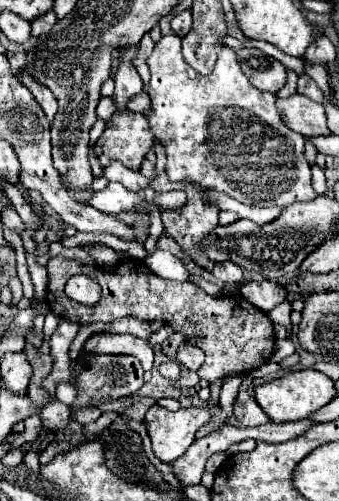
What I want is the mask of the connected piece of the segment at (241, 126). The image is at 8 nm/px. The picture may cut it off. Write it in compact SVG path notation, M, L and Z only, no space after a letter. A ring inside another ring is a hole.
M177 34L163 36L151 56L147 58L151 82L147 94L151 98L153 114L149 118L151 132L163 142L167 152L167 176L173 182L193 180L199 186L219 190L249 206L291 206L295 202L315 200L317 194L311 186L311 168L305 160L305 136L289 130L275 108L275 94L261 92L249 84L237 66L235 50L223 46L215 70L209 76L197 74L183 62L181 38Z

